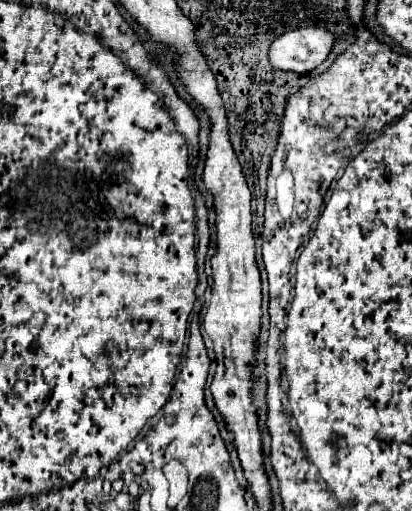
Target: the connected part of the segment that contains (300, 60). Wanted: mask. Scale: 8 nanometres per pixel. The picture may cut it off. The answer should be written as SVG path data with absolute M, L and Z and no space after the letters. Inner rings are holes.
M298 28L272 42L268 60L276 70L306 74L324 62L332 44L334 36L322 28Z

